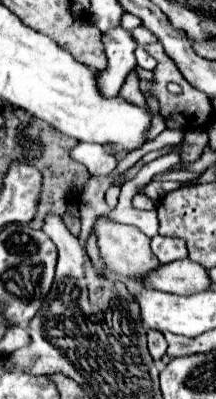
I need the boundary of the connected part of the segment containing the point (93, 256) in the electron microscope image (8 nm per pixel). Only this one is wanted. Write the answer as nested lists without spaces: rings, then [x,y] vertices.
[[[94,231],[90,233],[90,236],[87,240],[87,254],[89,255],[93,265],[102,270],[105,273],[105,265],[103,260],[100,257],[98,246],[96,244],[96,236]]]

